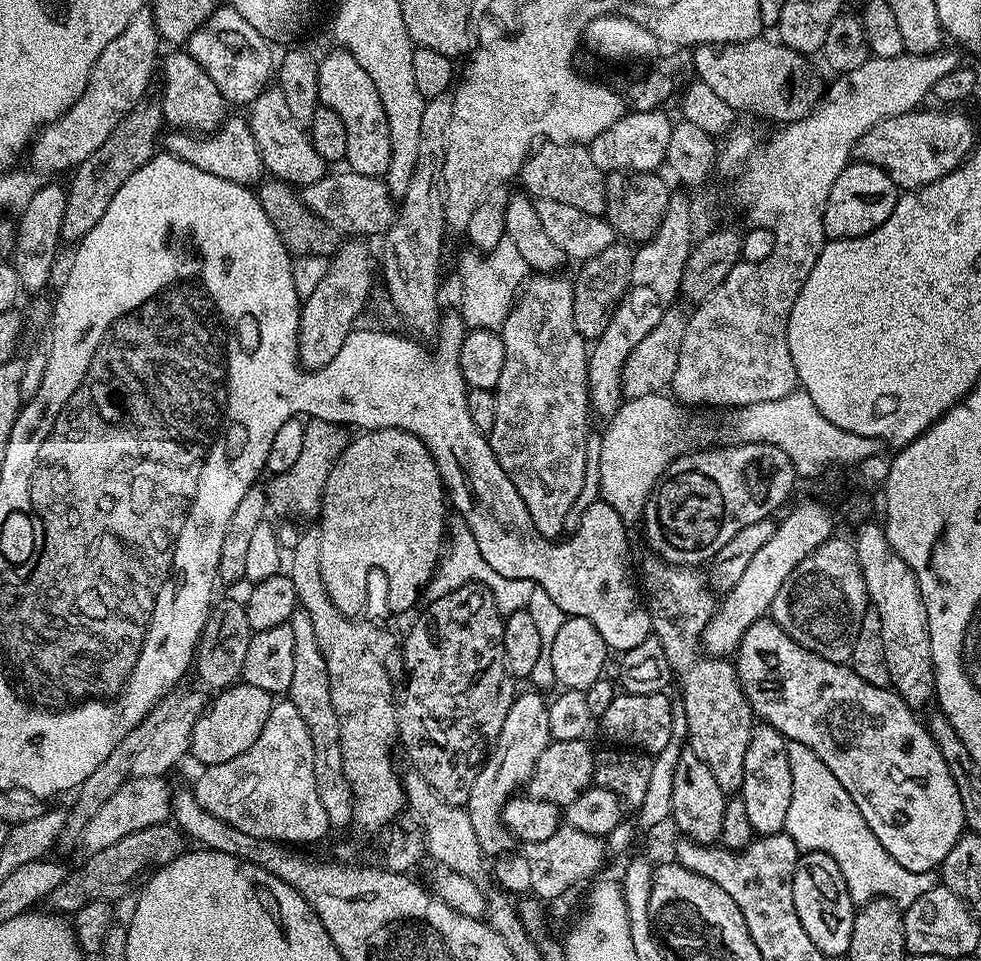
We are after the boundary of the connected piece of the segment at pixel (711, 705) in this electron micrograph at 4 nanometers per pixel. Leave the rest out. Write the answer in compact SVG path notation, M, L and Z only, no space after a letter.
M648 554L644 560L644 580L648 583L646 603L648 612L652 615L652 636L658 642L662 642L678 684L680 680L678 699L685 704L686 721L689 726L687 743L698 754L698 758L702 758L702 762L710 766L714 779L718 781L718 786L722 786L724 793L739 793L742 773L746 771L746 746L750 746L754 713L736 676L735 663L731 659L710 656L702 651L703 631L716 613L717 597L703 571L692 566L667 564L655 554Z

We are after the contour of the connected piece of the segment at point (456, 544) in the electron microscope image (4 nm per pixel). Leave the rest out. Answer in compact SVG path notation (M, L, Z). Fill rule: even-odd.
M453 515L450 520L450 543L436 567L435 575L428 583L426 596L429 601L437 600L450 594L450 590L458 590L458 586L466 586L471 583L485 584L492 591L494 602L501 614L527 608L537 587L534 581L526 578L502 578L502 574L498 574L498 570L493 570L486 563L486 558L482 558L482 550L478 550L478 542L474 542L474 534L470 534L470 526L466 526L466 522L461 516Z

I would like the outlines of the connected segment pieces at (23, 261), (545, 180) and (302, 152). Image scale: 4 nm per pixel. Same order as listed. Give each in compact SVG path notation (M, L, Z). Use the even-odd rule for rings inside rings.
M44 182L41 183L40 189L34 194L34 198L30 198L30 202L26 202L26 206L20 209L18 213L18 219L15 221L16 246L12 249L10 262L14 266L14 270L18 270L18 282L25 293L43 293L40 291L47 286L48 279L52 276L52 267L56 264L56 251L62 247L60 231L62 230L62 217L66 215L67 205L68 193L63 183L48 184L48 182Z
M551 142L541 143L529 155L518 177L519 183L524 183L523 191L536 200L563 202L565 206L586 210L586 214L595 216L604 216L608 211L605 179L606 174L601 168L594 166L594 158L590 158L585 145Z
M279 87L265 88L264 93L247 109L246 119L250 130L254 132L254 142L258 142L258 154L262 154L264 171L269 177L303 186L318 182L318 178L326 175L326 162L320 157L318 150L314 150L312 137L290 114Z

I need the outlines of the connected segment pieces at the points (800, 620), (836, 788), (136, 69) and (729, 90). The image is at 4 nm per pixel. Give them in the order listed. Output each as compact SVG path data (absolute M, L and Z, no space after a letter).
M831 538L794 567L774 597L770 616L806 650L835 664L848 664L868 607L868 591L858 566L855 543Z
M789 740L788 753L790 782L794 782L794 790L790 790L790 811L786 813L784 831L804 852L825 852L838 862L838 870L842 870L842 878L846 878L848 893L856 906L868 904L878 896L886 896L903 910L918 902L926 890L937 887L935 871L906 870L906 866L898 866L898 862L882 850L882 842L878 842L878 838L874 838L874 830L866 826L862 810L858 810L858 806L854 806L854 798L846 794L846 786L830 774L826 762L822 762L810 746Z
M151 11L134 14L134 18L126 22L126 30L122 30L122 34L118 34L118 38L114 38L102 54L98 54L98 62L94 62L86 90L82 90L82 98L78 98L66 114L44 125L36 133L30 145L31 167L40 174L68 174L86 162L86 158L90 158L90 154L94 154L94 150L110 138L114 126L118 126L118 122L122 122L122 118L126 118L126 114L130 114L130 110L134 110L138 102L149 95L148 83L152 80L152 71L155 68L157 71L160 47L162 41Z
M757 38L747 40L745 44L725 44L717 47L714 44L699 45L692 52L692 71L695 79L701 80L726 106L744 112L757 112L760 116L769 116L772 120L781 120L780 124L789 126L798 119L808 116L811 109L817 105L817 97L808 96L812 92L812 80L808 77L809 57L802 52L790 50L775 39Z

